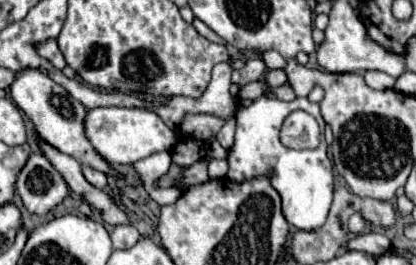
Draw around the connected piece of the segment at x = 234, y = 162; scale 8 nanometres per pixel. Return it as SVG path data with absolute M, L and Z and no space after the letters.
M269 97L255 99L249 107L241 109L237 113L237 131L235 131L235 143L229 149L229 173L227 179L235 183L243 183L255 177L269 177L275 191L281 195L281 207L283 215L289 225L301 231L313 231L325 225L331 201L333 201L333 163L327 155L327 143L321 141L317 149L289 149L279 141L279 129L285 117L295 111L307 111L311 113L321 127L325 127L325 121L319 113L319 105L311 103L307 97L297 97L289 103Z

